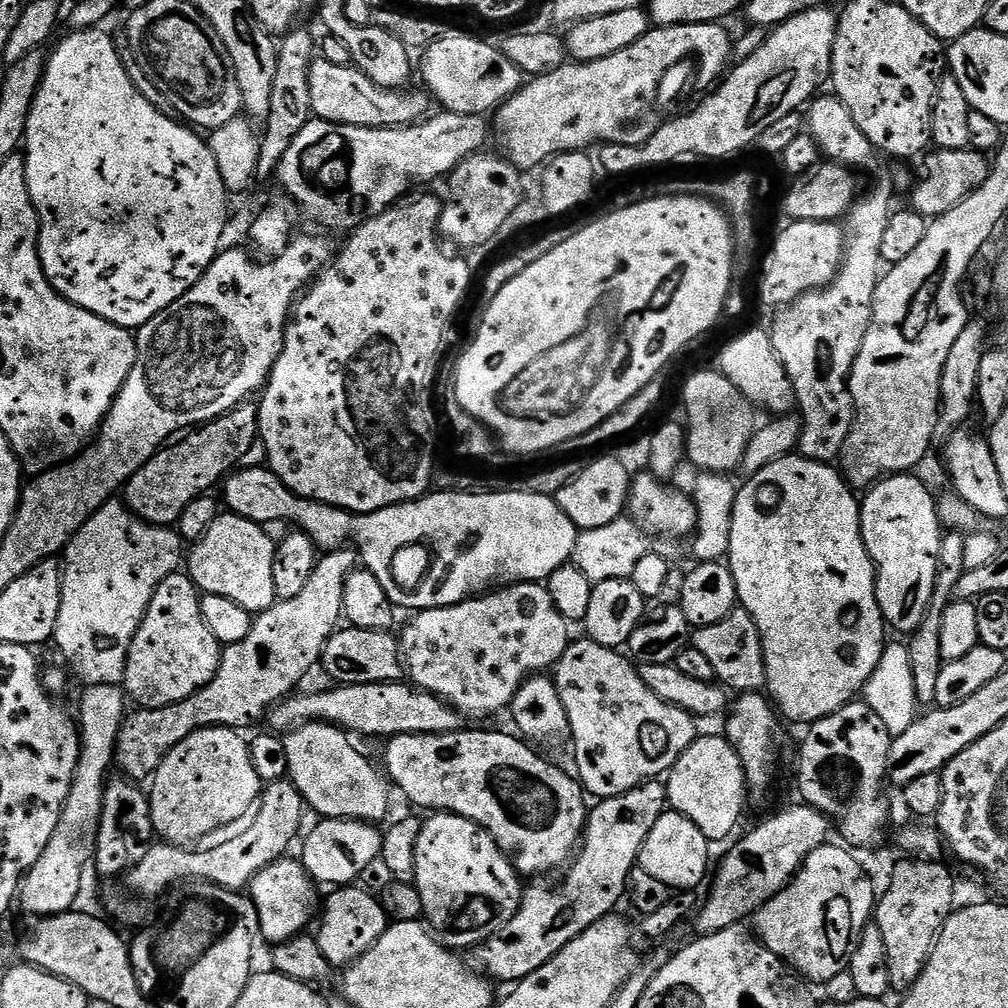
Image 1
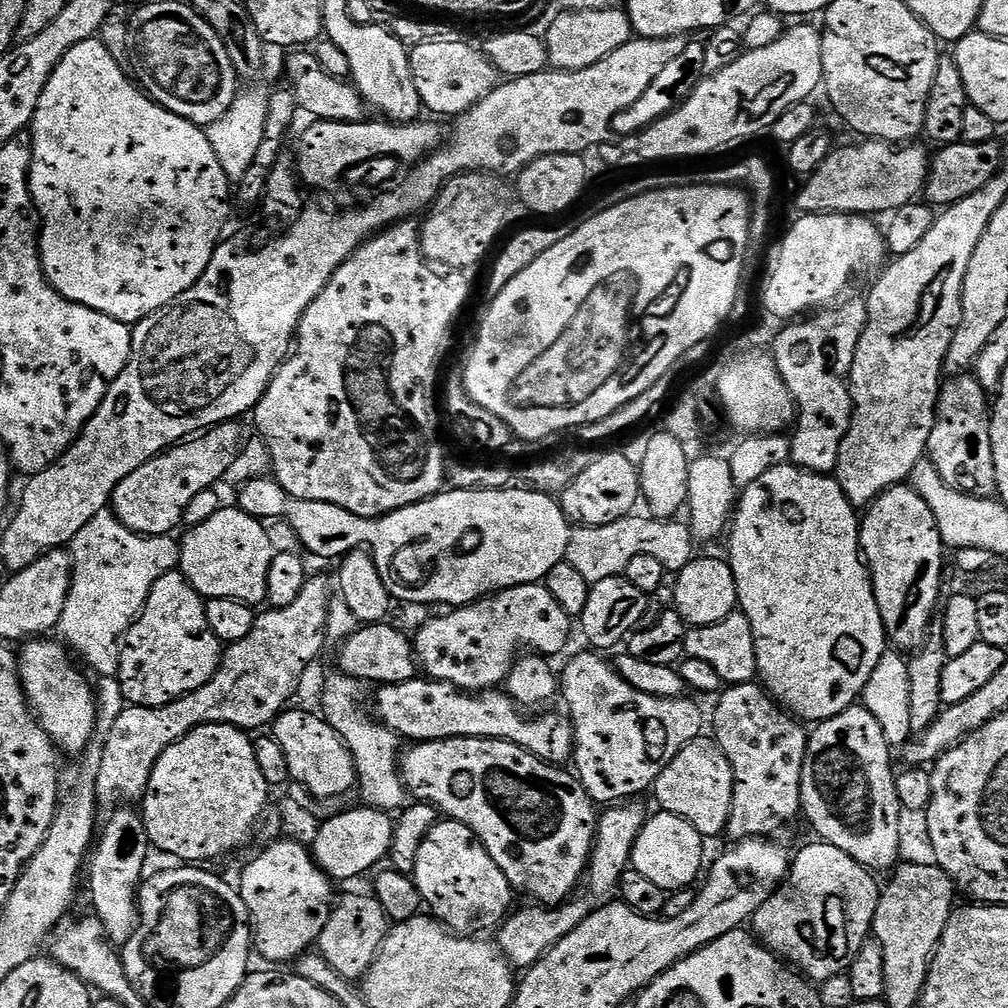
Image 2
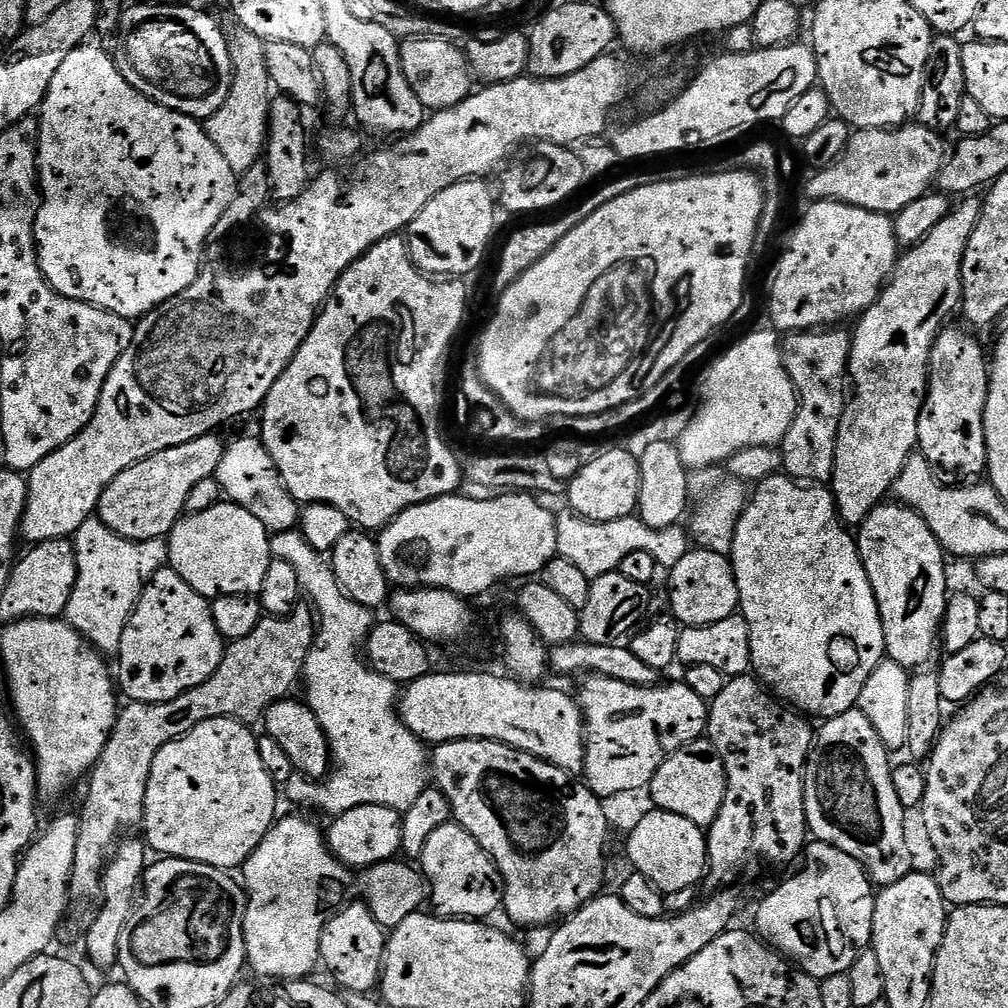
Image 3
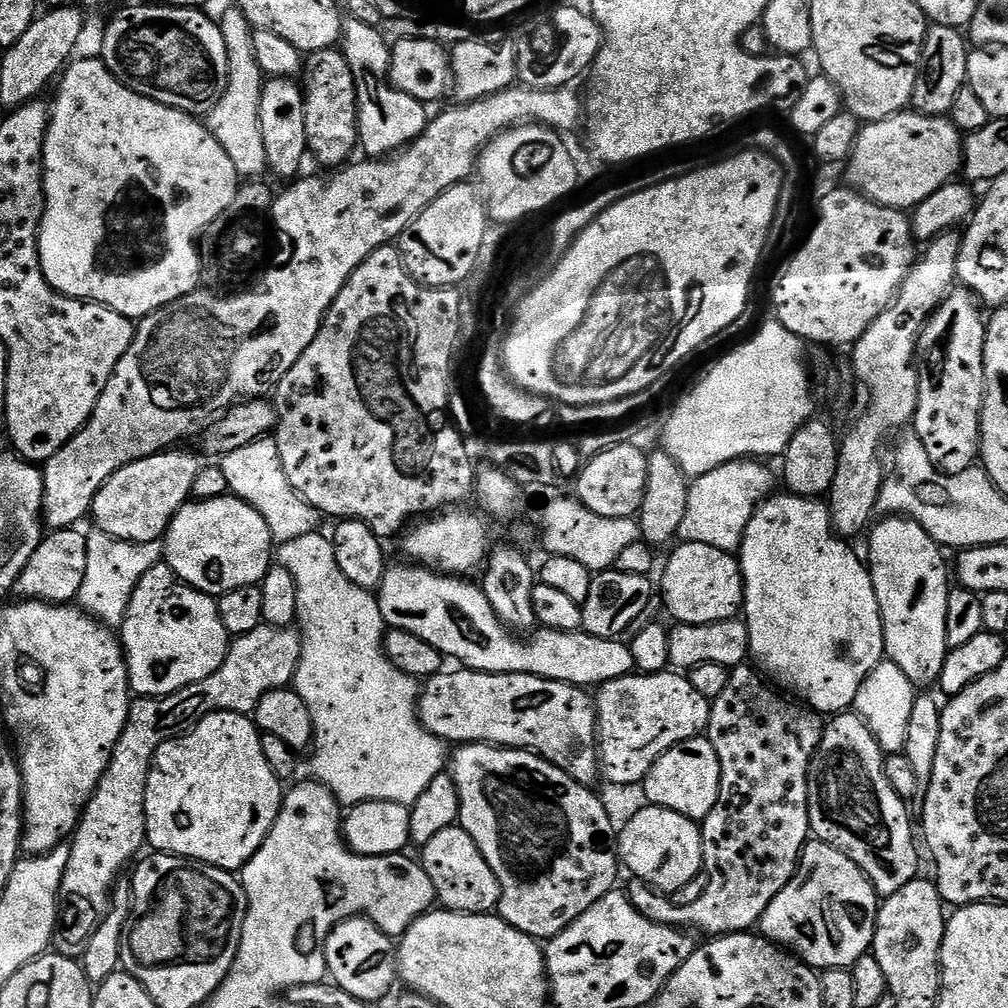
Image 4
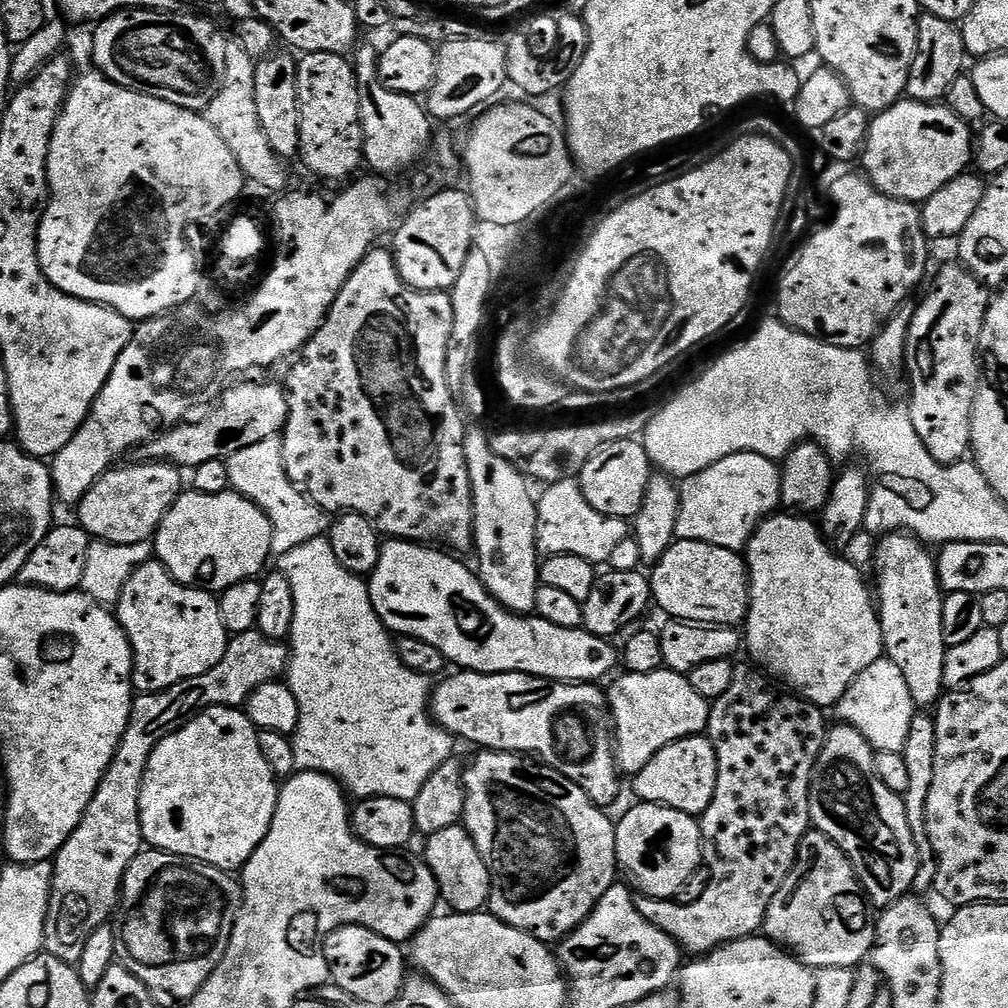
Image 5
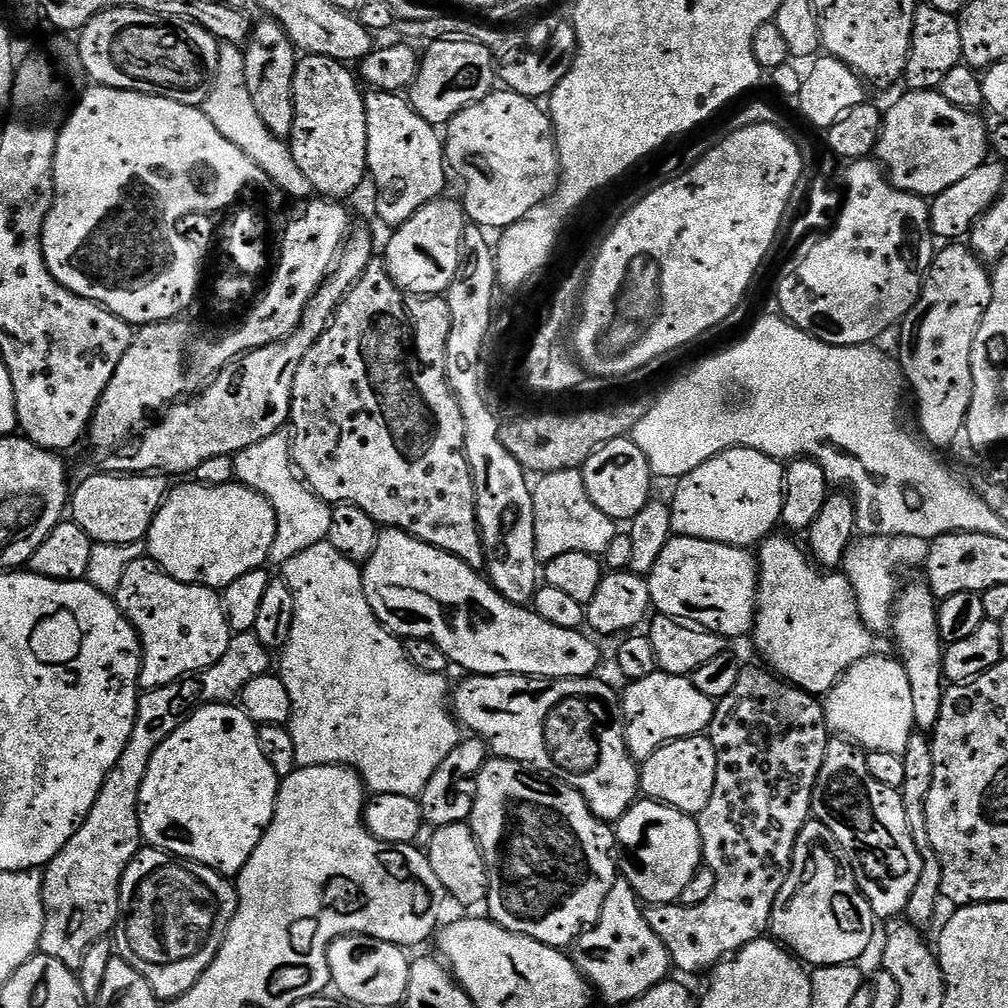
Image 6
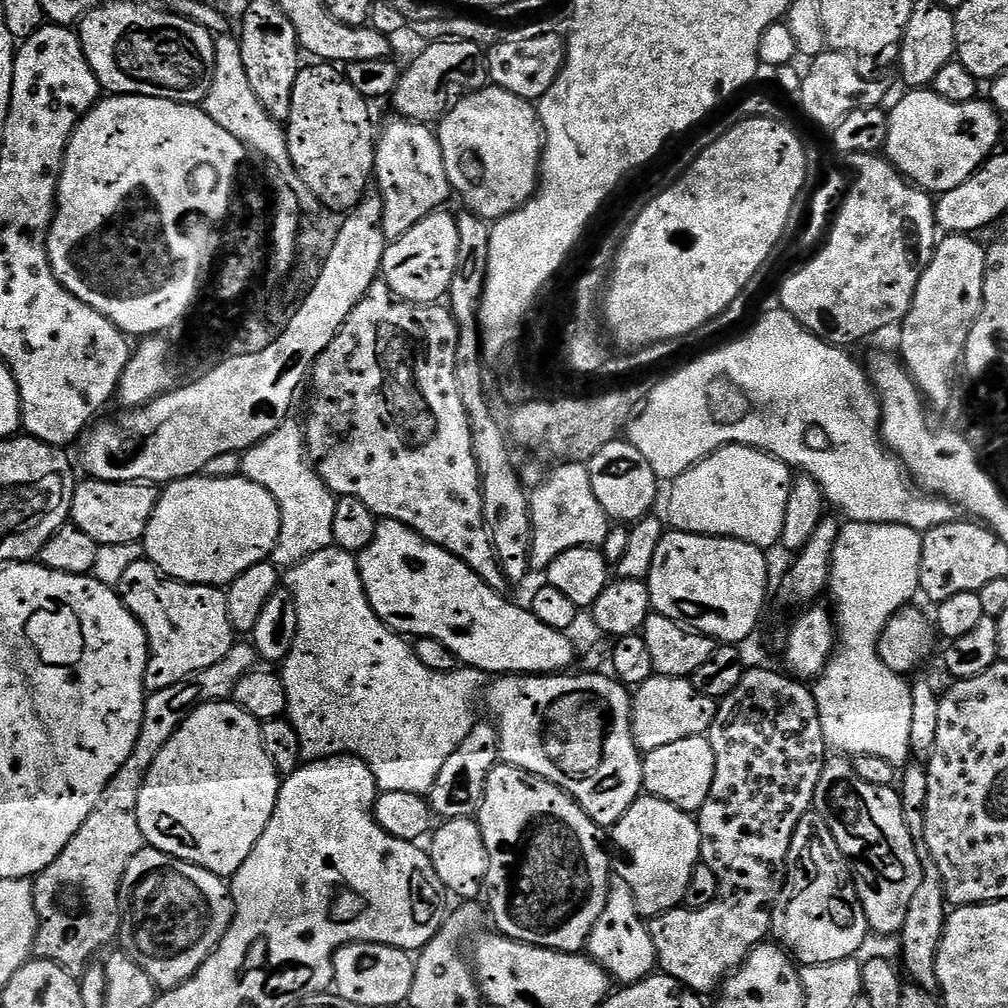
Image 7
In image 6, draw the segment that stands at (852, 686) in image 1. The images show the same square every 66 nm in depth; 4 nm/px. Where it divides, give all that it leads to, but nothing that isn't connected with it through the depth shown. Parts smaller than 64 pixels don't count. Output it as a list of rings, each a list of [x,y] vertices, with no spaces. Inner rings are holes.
[[[773,534],[767,536],[764,541],[758,545],[758,571],[760,574],[760,586],[756,593],[756,622],[754,625],[754,637],[756,636],[756,648],[760,651],[760,656],[765,665],[775,675],[782,680],[787,680],[789,684],[793,684],[796,688],[801,688],[804,692],[809,692],[811,696],[817,698],[823,697],[831,690],[835,684],[840,681],[840,677],[846,674],[846,670],[850,670],[850,666],[854,666],[859,660],[865,660],[866,657],[873,655],[874,648],[872,648],[872,636],[874,636],[873,629],[866,627],[862,622],[862,618],[858,614],[858,606],[856,605],[856,595],[850,586],[848,577],[836,570],[821,570],[814,566],[810,559],[809,553],[803,547],[800,548],[791,540],[793,537],[780,536],[781,534]]]

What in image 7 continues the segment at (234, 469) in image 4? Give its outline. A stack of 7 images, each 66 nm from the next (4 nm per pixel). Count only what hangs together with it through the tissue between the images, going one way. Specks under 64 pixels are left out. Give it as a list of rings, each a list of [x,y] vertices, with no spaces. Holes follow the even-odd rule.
[[[299,419],[283,420],[278,430],[274,430],[274,434],[262,438],[253,448],[243,453],[240,457],[240,470],[250,482],[258,482],[258,486],[270,490],[270,494],[278,502],[280,533],[270,557],[271,563],[277,568],[287,570],[293,564],[301,564],[303,560],[310,558],[310,554],[318,554],[318,550],[333,547],[332,527],[334,526],[334,506],[337,497],[333,496],[332,491],[324,485],[322,478],[308,459],[304,447],[304,429]]]

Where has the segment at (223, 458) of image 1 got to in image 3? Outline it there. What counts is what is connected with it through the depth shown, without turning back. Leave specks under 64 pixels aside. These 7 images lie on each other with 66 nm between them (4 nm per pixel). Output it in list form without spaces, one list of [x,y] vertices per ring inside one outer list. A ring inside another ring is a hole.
[[[219,435],[199,436],[182,446],[162,450],[118,474],[100,499],[98,519],[127,540],[164,540],[185,515],[186,498],[198,482],[211,480],[226,449]]]

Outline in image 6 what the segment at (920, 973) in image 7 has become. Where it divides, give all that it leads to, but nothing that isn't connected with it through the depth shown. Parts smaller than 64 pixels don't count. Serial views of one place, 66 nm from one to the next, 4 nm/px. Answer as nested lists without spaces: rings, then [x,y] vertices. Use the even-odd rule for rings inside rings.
[[[914,732],[907,743],[903,755],[905,767],[905,782],[900,789],[903,798],[903,809],[906,810],[907,824],[910,826],[911,837],[914,838],[914,846],[918,848],[918,854],[922,858],[922,874],[918,874],[918,882],[914,886],[914,894],[910,894],[907,923],[915,928],[927,929],[927,924],[936,916],[936,907],[942,904],[940,891],[942,890],[942,866],[940,856],[930,843],[930,836],[926,829],[925,798],[929,796],[930,785],[934,778],[934,764],[931,741],[925,733]]]

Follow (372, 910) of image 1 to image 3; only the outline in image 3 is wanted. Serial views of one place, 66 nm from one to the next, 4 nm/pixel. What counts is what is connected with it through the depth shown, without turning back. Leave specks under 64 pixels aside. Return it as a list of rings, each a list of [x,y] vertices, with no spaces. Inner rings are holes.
[[[359,903],[341,907],[328,919],[320,939],[320,958],[323,967],[328,967],[341,984],[341,989],[368,994],[379,985],[380,974],[384,971],[386,930],[376,921],[367,903]]]

